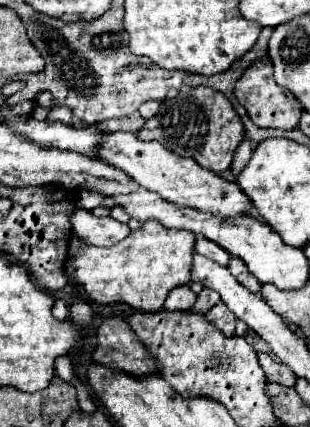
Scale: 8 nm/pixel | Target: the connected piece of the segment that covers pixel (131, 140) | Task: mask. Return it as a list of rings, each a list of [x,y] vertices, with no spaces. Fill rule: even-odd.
[[[110,132],[100,148],[100,158],[124,170],[130,178],[134,178],[134,182],[150,192],[156,192],[166,202],[174,202],[176,206],[186,206],[220,218],[250,216],[252,212],[250,198],[238,188],[236,182],[228,182],[212,170],[198,166],[192,158],[182,158],[174,152],[168,152],[160,142],[144,142],[130,132]]]

